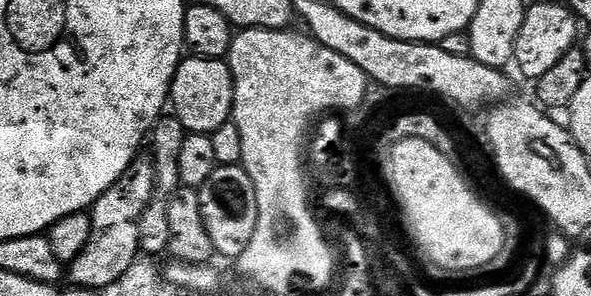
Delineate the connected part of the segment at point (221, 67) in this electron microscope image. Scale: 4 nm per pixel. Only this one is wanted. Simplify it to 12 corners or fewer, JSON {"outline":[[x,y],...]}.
{"outline":[[223,59],[179,62],[169,105],[188,133],[232,120],[235,84]]}

